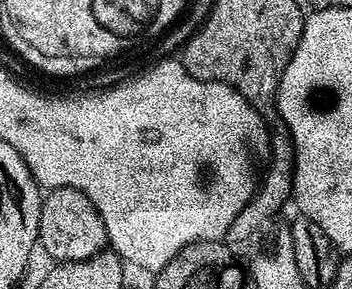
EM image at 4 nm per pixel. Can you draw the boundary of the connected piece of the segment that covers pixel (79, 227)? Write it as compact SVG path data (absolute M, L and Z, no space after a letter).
M70 186L49 190L42 197L37 237L40 249L45 249L57 262L78 262L94 258L107 246L105 225L99 212L91 204L91 200L83 196L83 192Z

